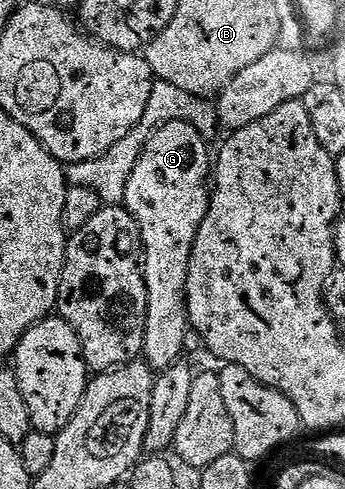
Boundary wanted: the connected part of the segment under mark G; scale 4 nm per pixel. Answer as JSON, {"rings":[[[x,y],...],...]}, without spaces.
{"rings":[[[186,121],[159,124],[148,136],[126,183],[123,206],[140,227],[148,294],[142,359],[156,373],[181,362],[184,342],[190,336],[188,266],[196,234],[210,202],[210,172],[214,159],[211,154],[208,156],[208,145],[209,140]]]}

